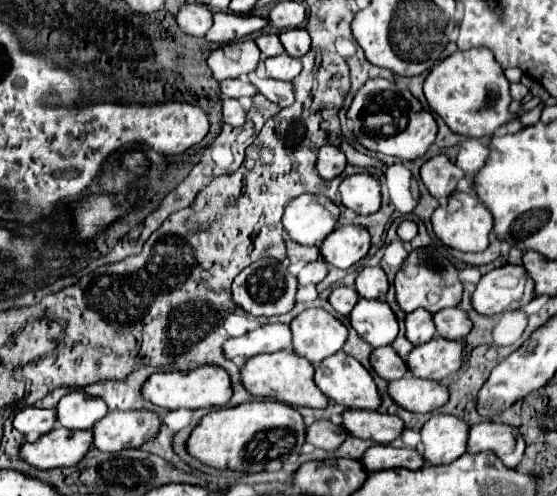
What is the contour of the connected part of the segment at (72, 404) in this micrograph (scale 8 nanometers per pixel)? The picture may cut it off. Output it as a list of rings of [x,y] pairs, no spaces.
[[[80,390],[66,394],[56,406],[58,422],[70,430],[90,430],[106,414],[108,406],[100,398],[92,398]]]

